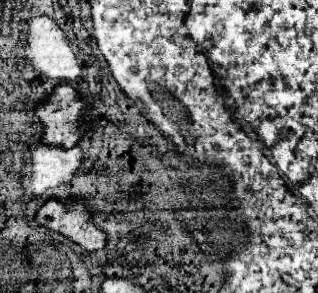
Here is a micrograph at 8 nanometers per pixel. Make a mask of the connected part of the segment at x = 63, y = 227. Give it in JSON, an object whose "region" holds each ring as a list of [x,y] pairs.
{"region":[[[49,199],[37,211],[35,223],[65,235],[67,239],[75,241],[77,245],[81,245],[87,251],[103,249],[105,241],[107,241],[105,233],[93,225],[93,221],[89,219],[89,213],[77,203],[63,205],[59,201]]]}

